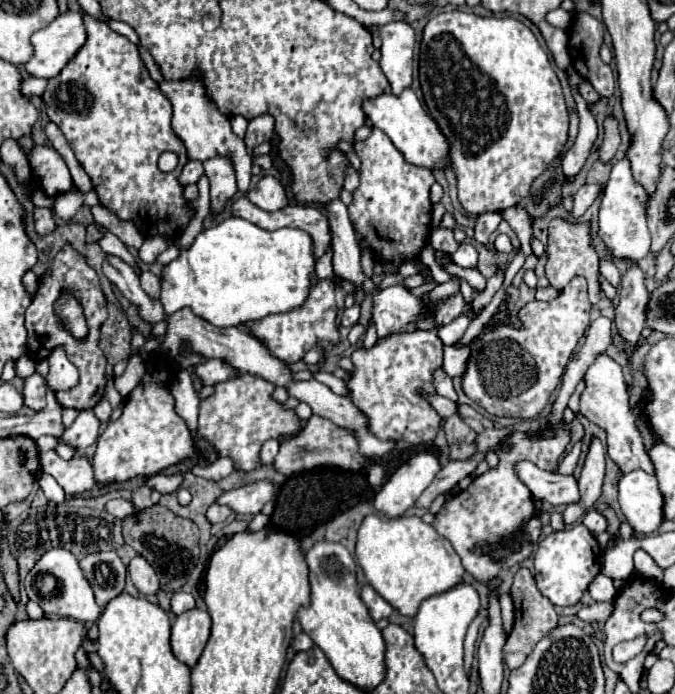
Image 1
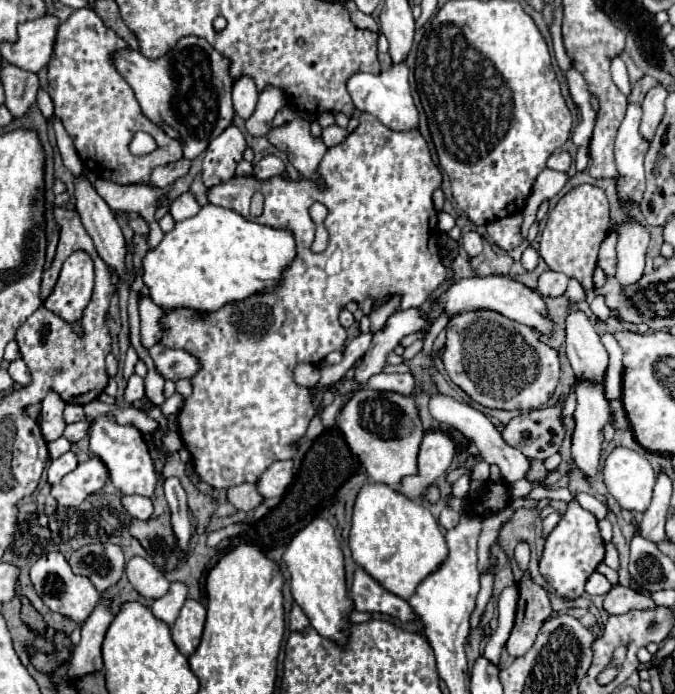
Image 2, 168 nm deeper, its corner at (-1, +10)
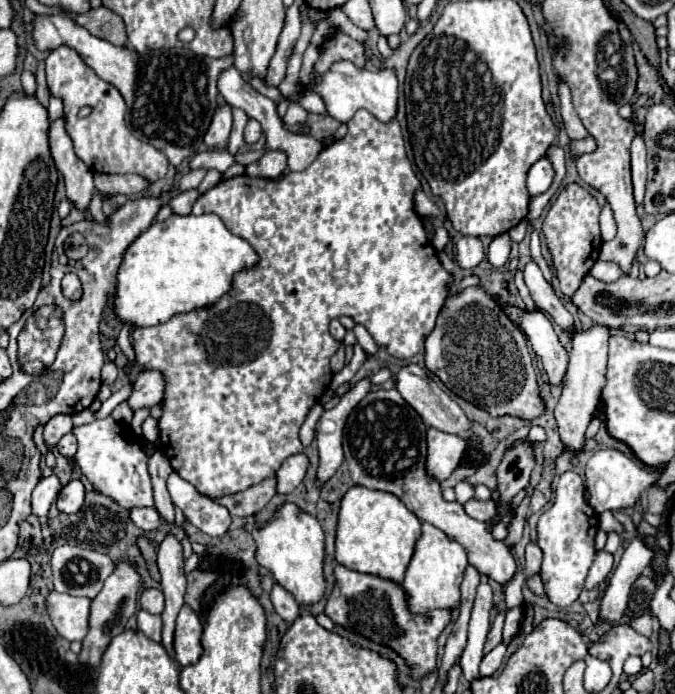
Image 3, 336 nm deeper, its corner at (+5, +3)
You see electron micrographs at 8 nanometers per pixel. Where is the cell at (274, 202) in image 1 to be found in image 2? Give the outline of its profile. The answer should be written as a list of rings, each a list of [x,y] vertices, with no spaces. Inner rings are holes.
[[[268,155],[260,163],[254,165],[254,177],[258,181],[266,181],[266,179],[282,175],[282,173],[284,173],[284,163],[282,163],[282,159],[278,159],[274,155]]]

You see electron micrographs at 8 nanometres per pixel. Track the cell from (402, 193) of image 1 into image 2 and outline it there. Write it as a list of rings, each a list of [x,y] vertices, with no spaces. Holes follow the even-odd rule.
[[[362,113],[360,115],[360,125],[356,127],[356,131],[352,131],[344,143],[340,143],[338,147],[332,147],[328,149],[328,153],[324,155],[322,163],[320,163],[320,175],[324,179],[324,183],[328,185],[328,189],[318,189],[312,181],[286,181],[284,177],[272,177],[268,181],[256,181],[254,177],[232,177],[230,181],[226,183],[220,183],[216,187],[210,189],[208,193],[208,201],[212,205],[220,205],[220,207],[226,207],[226,209],[232,209],[236,213],[240,213],[244,219],[248,221],[256,221],[256,223],[264,223],[264,225],[270,225],[270,227],[288,227],[292,229],[294,237],[296,237],[296,259],[292,261],[292,265],[288,267],[288,271],[284,273],[284,279],[280,281],[280,287],[274,289],[274,291],[266,291],[266,293],[256,293],[240,303],[230,303],[214,313],[208,313],[206,317],[202,317],[198,311],[190,311],[190,309],[176,309],[176,311],[170,311],[166,317],[164,317],[164,337],[162,337],[162,343],[170,349],[186,349],[188,353],[196,355],[202,363],[200,371],[192,377],[192,385],[194,385],[194,391],[192,395],[184,401],[184,409],[180,411],[178,415],[178,425],[180,425],[180,437],[184,441],[184,445],[188,447],[192,459],[194,459],[194,465],[196,465],[196,473],[200,475],[202,481],[214,485],[214,487],[232,487],[232,485],[240,485],[240,483],[256,483],[258,477],[262,475],[262,471],[272,465],[274,461],[280,461],[280,459],[292,459],[296,449],[290,447],[298,437],[302,437],[306,433],[306,427],[308,423],[312,421],[314,417],[314,405],[310,401],[310,391],[306,387],[298,387],[294,381],[292,381],[292,371],[296,367],[298,361],[308,361],[308,363],[318,363],[322,361],[330,351],[342,351],[344,347],[344,341],[346,341],[346,329],[340,325],[338,321],[338,315],[340,315],[340,309],[346,307],[348,301],[356,301],[356,303],[362,303],[366,295],[372,295],[374,299],[382,297],[382,295],[396,295],[396,293],[402,293],[402,303],[398,309],[408,309],[408,307],[420,307],[428,297],[430,293],[446,279],[446,269],[440,261],[440,253],[438,253],[438,213],[434,211],[434,205],[432,205],[432,193],[436,187],[440,187],[442,183],[442,173],[440,169],[436,167],[436,163],[432,161],[432,155],[430,155],[430,149],[426,145],[426,139],[420,135],[420,131],[392,131],[388,129],[386,125],[382,125],[374,115],[370,113]],[[260,191],[264,195],[264,211],[260,217],[252,217],[250,215],[250,199],[252,195]],[[320,201],[322,205],[328,207],[328,217],[324,219],[324,225],[328,229],[328,235],[330,235],[330,243],[326,247],[326,251],[322,253],[312,253],[310,251],[310,245],[312,245],[312,239],[314,239],[314,231],[316,231],[316,223],[312,221],[310,217],[310,207],[312,203]],[[234,313],[238,317],[236,325],[230,327],[230,319],[224,319],[224,315],[230,315]]]

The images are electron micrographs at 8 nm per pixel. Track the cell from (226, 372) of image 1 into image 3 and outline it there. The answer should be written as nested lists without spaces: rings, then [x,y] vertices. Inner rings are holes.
[[[142,370],[140,376],[134,380],[132,394],[128,396],[128,406],[132,410],[138,408],[152,408],[160,404],[164,396],[164,378],[156,370]]]

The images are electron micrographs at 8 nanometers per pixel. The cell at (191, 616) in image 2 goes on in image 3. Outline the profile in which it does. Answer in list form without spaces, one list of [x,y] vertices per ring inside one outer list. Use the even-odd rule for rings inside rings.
[[[184,604],[178,620],[176,620],[176,634],[174,634],[174,652],[180,666],[194,664],[202,656],[202,622],[198,614]]]

